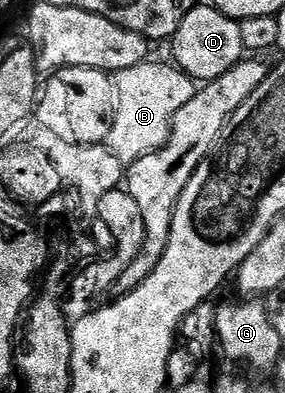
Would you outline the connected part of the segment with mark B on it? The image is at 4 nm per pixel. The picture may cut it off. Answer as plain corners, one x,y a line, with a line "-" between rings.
147,61
132,69
124,69
113,76
117,107
108,146
114,156
129,165
140,157
160,149
170,139
170,126
180,109
192,101
195,80
179,71
177,66

